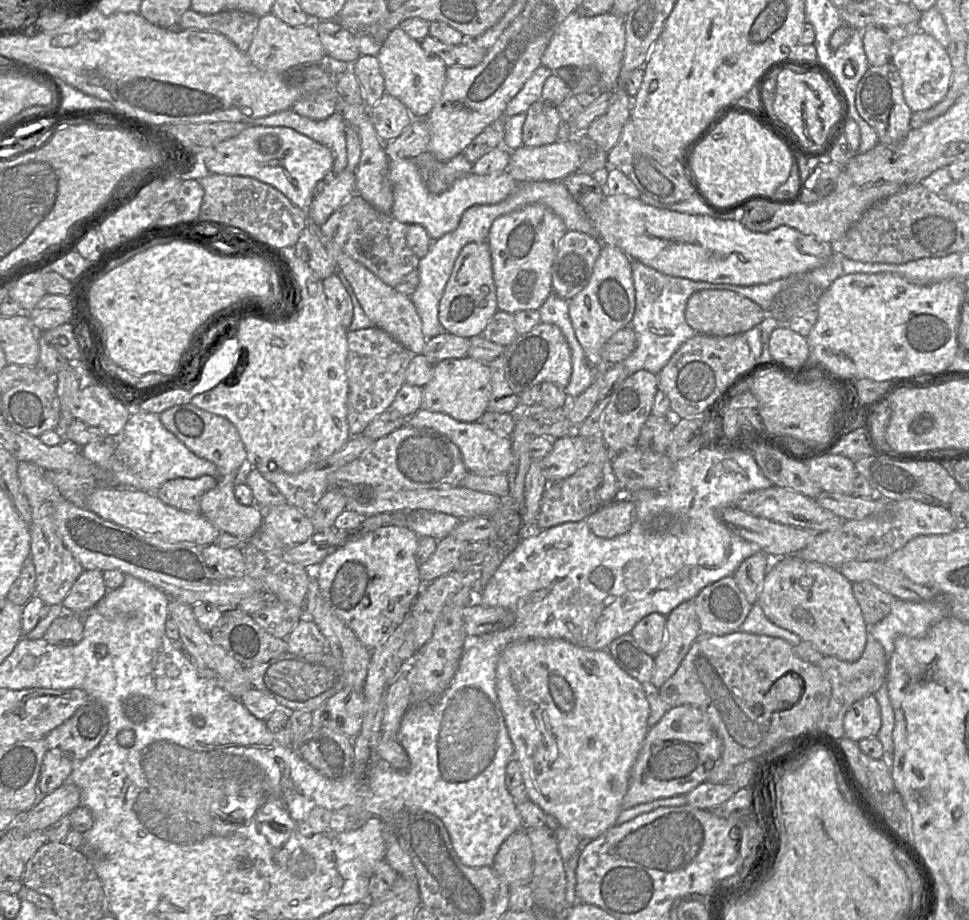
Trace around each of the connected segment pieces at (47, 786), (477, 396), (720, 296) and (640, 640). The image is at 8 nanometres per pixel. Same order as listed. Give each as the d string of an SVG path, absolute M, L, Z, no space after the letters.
M58 749L47 750L42 761L38 781L39 796L46 796L69 779L75 762Z
M467 357L435 363L431 380L423 387L422 409L442 412L462 422L479 421L491 396L491 373L487 363Z
M700 290L693 293L685 308L685 320L697 333L712 336L743 334L765 318L762 308L750 299L730 290Z
M651 613L642 618L630 634L645 653L655 657L666 641L666 622L667 616Z

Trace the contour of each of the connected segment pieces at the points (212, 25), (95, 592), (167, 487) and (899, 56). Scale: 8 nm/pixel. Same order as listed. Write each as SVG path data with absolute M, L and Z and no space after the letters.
M190 8L181 15L178 26L183 29L217 31L226 36L242 52L247 52L258 27L259 18L254 13L241 10L203 14Z
M84 570L61 605L65 612L84 615L108 592L100 570Z
M207 475L196 479L176 478L162 485L155 495L173 508L199 515L202 496L216 485L217 479Z
M919 31L891 44L891 62L898 69L902 79L904 99L912 112L931 108L940 102L952 81L952 65L947 52L935 38Z

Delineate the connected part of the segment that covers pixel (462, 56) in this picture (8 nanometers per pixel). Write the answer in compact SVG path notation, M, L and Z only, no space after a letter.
M430 35L420 43L427 54L440 58L447 67L475 67L483 61L488 51L468 40L459 45L447 45Z

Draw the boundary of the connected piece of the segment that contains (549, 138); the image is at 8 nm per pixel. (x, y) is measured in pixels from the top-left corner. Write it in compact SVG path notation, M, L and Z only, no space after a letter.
M539 99L526 112L522 131L523 145L539 147L557 142L563 120L555 105Z

